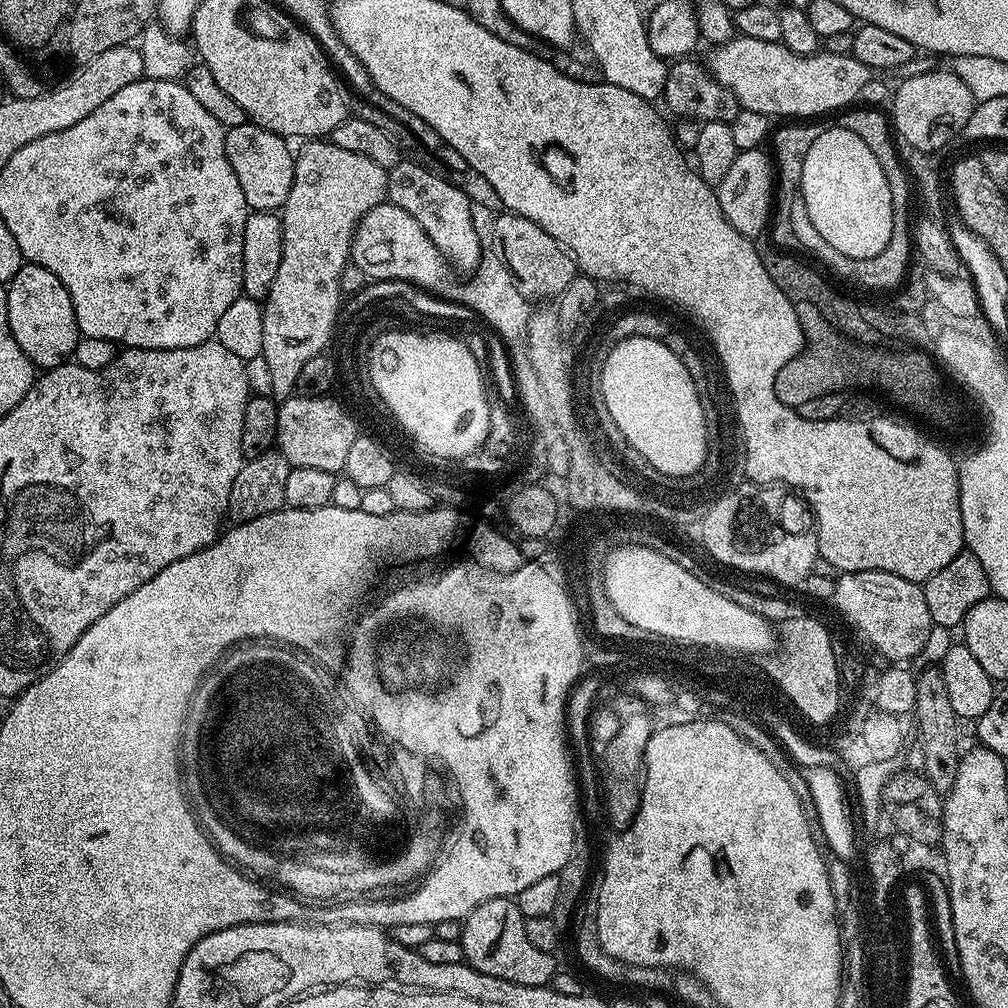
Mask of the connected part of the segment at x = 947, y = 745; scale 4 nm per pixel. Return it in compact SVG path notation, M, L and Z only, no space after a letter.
M932 666L916 676L915 716L916 724L920 727L923 775L937 792L946 794L953 788L954 778L957 777L957 766L962 755L962 747L960 748L962 721L958 714L954 714L954 706L950 706L950 697L946 694L946 682L942 678L939 667Z

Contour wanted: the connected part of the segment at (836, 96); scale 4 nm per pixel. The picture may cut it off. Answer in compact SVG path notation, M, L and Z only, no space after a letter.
M739 34L733 35L725 44L713 47L711 51L708 60L706 59L706 67L713 78L726 86L730 94L734 94L741 108L758 110L758 114L769 118L820 118L823 112L832 112L835 108L847 109L853 102L861 99L860 91L866 82L870 82L874 77L873 69L858 62L858 58L851 54L843 56L820 50L815 55L803 56L788 49L781 42L762 42L758 38L746 38Z

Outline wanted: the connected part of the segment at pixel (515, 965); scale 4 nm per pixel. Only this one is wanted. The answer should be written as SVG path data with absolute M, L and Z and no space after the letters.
M499 896L483 900L463 919L460 945L466 963L482 974L506 978L506 982L518 982L518 986L542 988L551 985L552 977L558 971L557 957L553 953L538 950L538 946L533 946L530 938L526 938L525 919L518 910L515 899Z

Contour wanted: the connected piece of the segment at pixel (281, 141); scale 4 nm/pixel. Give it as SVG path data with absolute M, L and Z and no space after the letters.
M251 122L227 129L224 141L226 158L242 186L242 194L246 197L249 209L254 212L276 212L283 209L294 182L296 165L293 149L288 149L289 141Z

